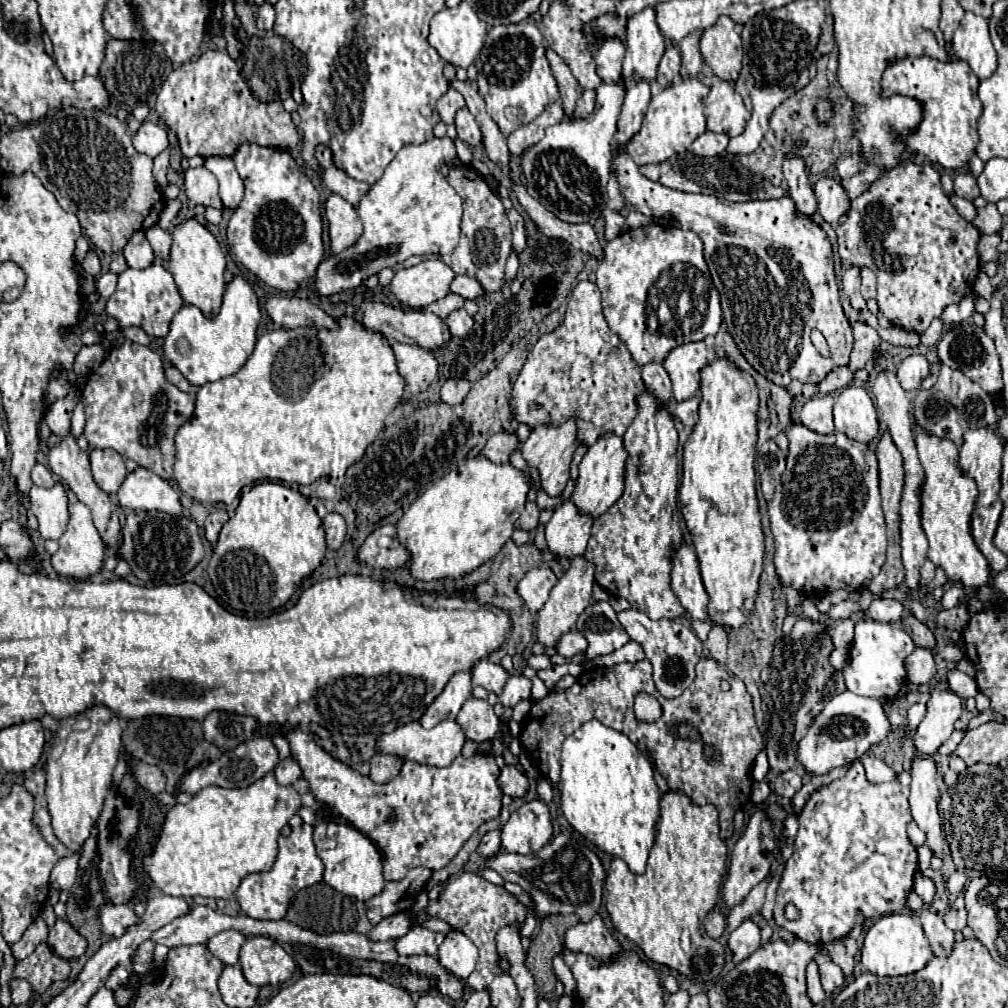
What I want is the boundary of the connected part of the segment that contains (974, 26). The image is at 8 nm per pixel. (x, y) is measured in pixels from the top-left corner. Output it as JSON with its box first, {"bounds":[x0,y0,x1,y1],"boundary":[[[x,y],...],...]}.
{"bounds":[952,12,996,80],"boundary":[[[966,12],[954,32],[952,52],[956,58],[968,62],[980,80],[990,78],[996,70],[996,50],[988,36],[988,20]]]}

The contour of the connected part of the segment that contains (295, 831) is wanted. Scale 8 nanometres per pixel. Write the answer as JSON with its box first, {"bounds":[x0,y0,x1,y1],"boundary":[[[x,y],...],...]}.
{"bounds":[236,824,324,920],"boundary":[[[302,824],[298,828],[292,828],[288,836],[278,838],[278,856],[272,864],[272,870],[268,872],[256,872],[248,874],[242,884],[236,890],[236,900],[244,914],[256,920],[280,920],[286,916],[288,902],[300,888],[308,888],[322,880],[324,864],[316,854],[314,840],[312,840],[314,828],[308,824]]]}

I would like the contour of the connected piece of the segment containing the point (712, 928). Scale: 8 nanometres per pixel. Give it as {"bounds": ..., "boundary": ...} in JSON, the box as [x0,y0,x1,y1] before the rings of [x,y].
{"bounds":[704,910,726,938],"boundary":[[[712,910],[706,918],[704,918],[704,928],[706,928],[706,934],[710,938],[720,938],[724,934],[724,926],[726,926],[726,920],[720,912]]]}

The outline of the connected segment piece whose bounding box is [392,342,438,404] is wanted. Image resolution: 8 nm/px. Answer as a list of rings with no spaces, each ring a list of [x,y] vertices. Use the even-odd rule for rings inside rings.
[[[392,344],[398,372],[406,380],[406,390],[402,396],[400,404],[406,404],[414,394],[426,390],[438,374],[438,364],[436,356],[432,350],[422,350],[420,346],[410,346],[410,344]]]

